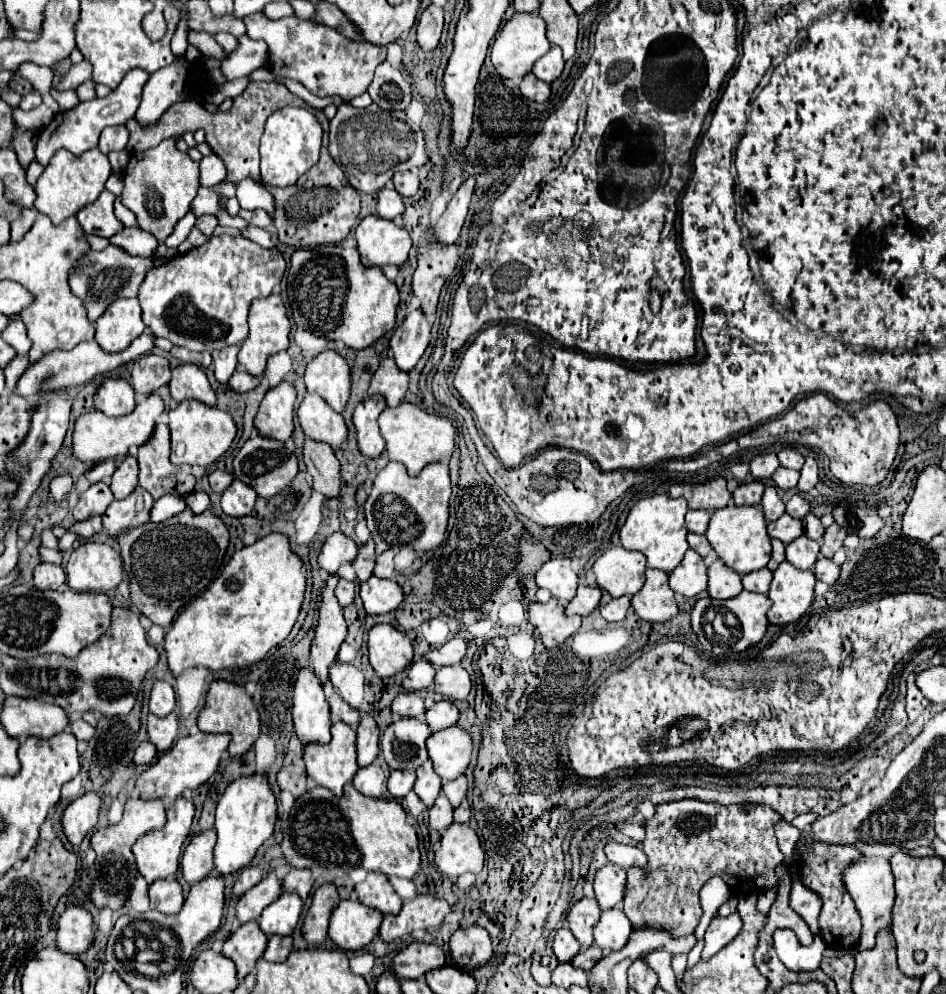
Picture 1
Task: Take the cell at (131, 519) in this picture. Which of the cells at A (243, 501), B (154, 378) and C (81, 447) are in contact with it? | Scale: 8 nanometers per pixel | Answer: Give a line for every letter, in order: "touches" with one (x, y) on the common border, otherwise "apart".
A: apart
B: apart
C: apart

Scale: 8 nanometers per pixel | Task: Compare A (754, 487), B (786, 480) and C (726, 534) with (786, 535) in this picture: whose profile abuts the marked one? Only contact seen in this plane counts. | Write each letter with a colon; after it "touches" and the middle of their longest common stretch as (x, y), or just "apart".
A: apart
B: apart
C: touches (767, 532)

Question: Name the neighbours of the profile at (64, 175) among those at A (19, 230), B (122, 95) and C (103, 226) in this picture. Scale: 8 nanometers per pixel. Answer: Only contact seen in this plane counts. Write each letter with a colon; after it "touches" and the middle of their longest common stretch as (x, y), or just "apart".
A: touches (37, 209)
B: touches (70, 152)
C: touches (90, 203)

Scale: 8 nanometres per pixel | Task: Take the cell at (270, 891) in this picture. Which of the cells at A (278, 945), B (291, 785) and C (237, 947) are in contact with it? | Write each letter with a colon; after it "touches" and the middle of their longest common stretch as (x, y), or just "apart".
A: apart
B: apart
C: touches (249, 921)

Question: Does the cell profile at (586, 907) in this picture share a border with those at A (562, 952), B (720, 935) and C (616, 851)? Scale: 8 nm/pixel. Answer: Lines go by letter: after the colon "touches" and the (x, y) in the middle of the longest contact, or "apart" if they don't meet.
A: touches (574, 936)
B: apart
C: apart

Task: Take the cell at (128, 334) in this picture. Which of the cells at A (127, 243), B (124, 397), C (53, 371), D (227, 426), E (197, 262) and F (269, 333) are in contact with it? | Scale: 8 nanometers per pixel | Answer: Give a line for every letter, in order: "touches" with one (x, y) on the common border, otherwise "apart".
A: apart
B: apart
C: touches (118, 351)
D: apart
E: touches (141, 314)
F: apart

